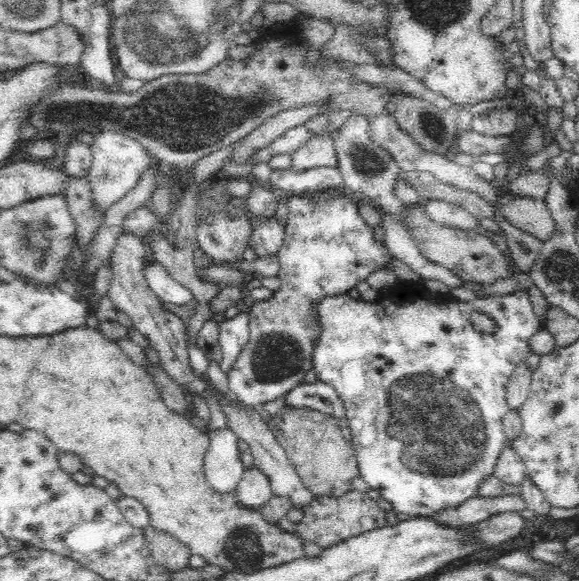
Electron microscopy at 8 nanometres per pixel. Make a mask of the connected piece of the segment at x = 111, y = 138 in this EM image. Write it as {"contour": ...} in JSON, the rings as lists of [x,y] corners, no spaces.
{"contour":[[[111,129],[94,131],[90,148],[92,148],[92,165],[86,176],[90,184],[92,205],[95,209],[107,210],[111,205],[120,201],[130,189],[136,187],[136,183],[138,183],[142,174],[155,161],[138,140],[122,133],[116,133]]]}

